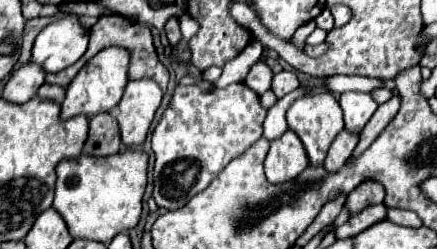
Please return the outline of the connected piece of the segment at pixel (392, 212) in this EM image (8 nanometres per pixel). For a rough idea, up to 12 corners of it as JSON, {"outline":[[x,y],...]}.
{"outline":[[387,208],[387,218],[401,224],[419,228],[421,218],[411,210]]}

